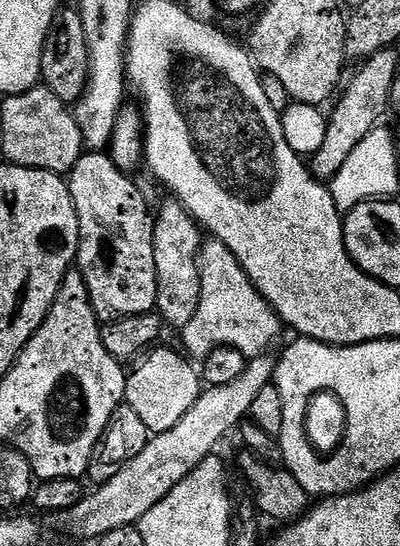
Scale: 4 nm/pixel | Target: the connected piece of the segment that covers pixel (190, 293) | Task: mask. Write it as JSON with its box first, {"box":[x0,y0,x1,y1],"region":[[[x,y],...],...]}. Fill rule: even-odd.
{"box":[154,200,202,328],"region":[[[175,200],[161,201],[155,211],[154,221],[156,224],[154,264],[158,276],[155,313],[160,315],[165,327],[183,328],[186,324],[190,324],[190,320],[194,320],[194,312],[198,312],[198,300],[202,292],[200,283],[202,227],[188,215],[188,209]]]}

